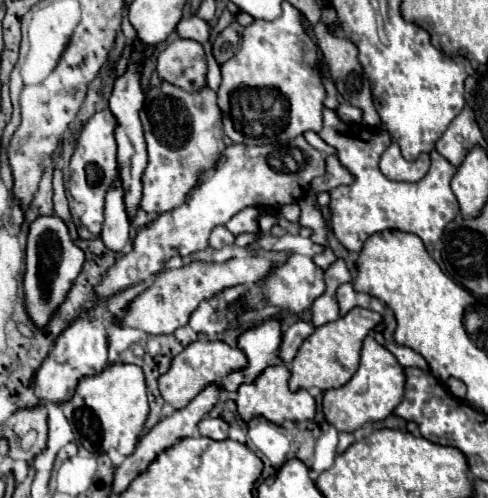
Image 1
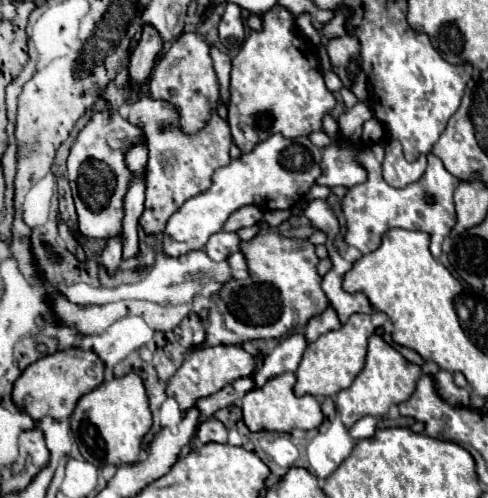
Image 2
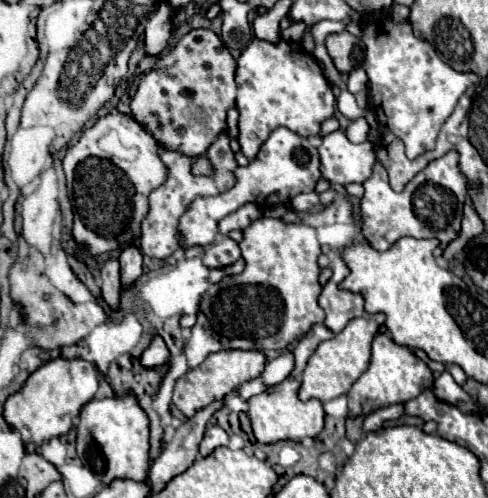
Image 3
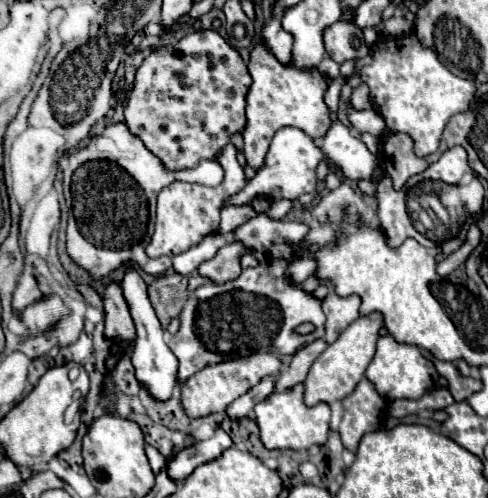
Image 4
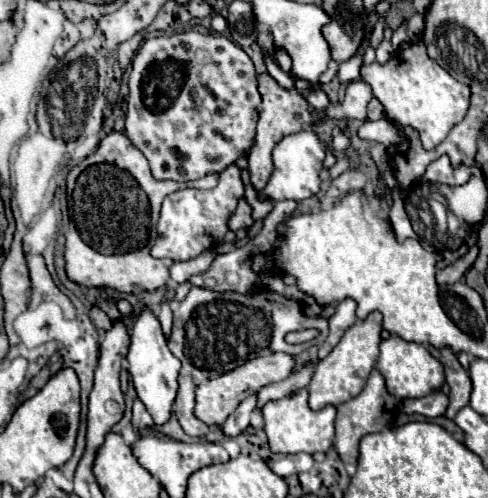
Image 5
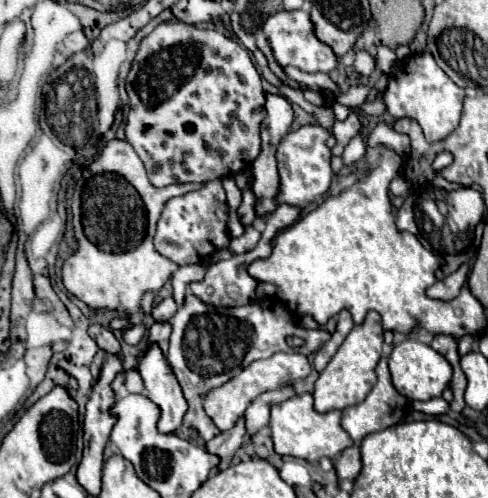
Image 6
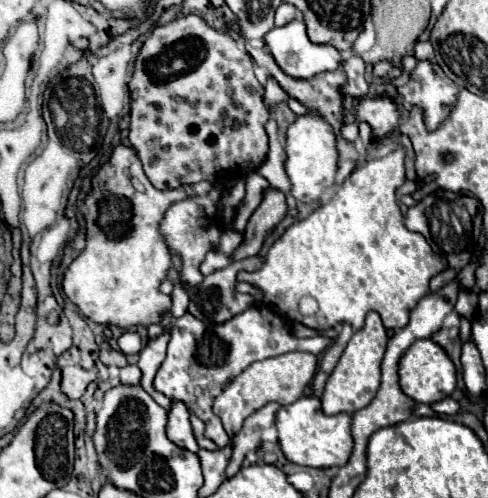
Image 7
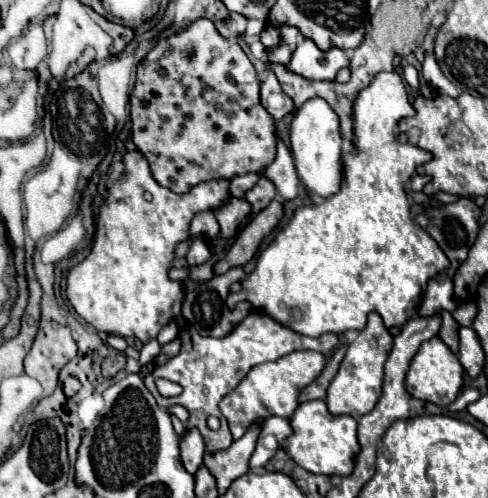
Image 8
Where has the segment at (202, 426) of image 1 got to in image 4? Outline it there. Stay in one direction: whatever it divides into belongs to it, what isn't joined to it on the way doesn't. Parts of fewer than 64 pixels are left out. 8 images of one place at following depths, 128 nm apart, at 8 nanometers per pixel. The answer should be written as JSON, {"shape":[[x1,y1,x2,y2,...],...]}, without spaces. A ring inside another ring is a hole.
{"shape":[[216,430,212,438,204,440,204,442,196,442,188,448,182,448,180,452,176,452,168,462,166,462,166,472,172,480,182,482,184,478,188,478,196,466,206,464,210,460,216,460,226,448,232,446,230,436,224,430]]}

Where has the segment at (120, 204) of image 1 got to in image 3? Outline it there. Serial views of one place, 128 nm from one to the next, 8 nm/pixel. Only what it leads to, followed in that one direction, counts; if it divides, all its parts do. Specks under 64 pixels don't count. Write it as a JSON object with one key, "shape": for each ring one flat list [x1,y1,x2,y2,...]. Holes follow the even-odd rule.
{"shape":[[110,258,104,264,100,276,102,276,102,298,104,298,104,302,112,310,118,310,118,306,120,306,120,266,118,266,118,260]]}

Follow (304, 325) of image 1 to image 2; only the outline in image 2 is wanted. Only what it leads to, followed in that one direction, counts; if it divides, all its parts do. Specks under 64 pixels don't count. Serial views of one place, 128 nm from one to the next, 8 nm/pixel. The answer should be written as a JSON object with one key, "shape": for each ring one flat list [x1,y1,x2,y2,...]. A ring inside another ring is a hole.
{"shape":[[290,334,288,338,280,340,278,346,264,358,262,368,256,370,254,374,256,388,262,388,274,376,280,376,284,372,296,372,304,350,306,340,302,334]]}

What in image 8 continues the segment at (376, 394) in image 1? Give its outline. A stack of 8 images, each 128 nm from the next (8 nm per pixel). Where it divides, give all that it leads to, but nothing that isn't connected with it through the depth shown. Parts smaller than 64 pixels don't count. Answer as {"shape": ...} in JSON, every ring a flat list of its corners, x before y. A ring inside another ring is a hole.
{"shape":[[434,336,432,340,424,342,420,350,416,352,410,364,408,376,406,376,406,390,424,402,434,402,438,406,450,406,456,400,462,388,462,382,464,382,464,368,458,356,438,336]]}

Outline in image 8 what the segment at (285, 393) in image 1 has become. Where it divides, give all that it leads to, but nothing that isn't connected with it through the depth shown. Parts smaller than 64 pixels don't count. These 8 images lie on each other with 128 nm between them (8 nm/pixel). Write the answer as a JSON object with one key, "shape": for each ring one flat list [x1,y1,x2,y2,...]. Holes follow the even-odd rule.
{"shape":[[310,400,296,408,294,416,290,418,290,426,294,434,286,442,286,452,298,466,312,474,326,476,348,476,354,470,360,444,356,436,356,420,352,416,334,416,326,408,324,400]]}

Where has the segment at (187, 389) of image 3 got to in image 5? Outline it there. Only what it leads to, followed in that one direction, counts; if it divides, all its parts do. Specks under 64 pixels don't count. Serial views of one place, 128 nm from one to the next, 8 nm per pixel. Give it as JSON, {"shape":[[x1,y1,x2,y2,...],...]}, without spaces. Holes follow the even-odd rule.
{"shape":[[282,352,248,360,240,368,236,368,236,370,224,374,224,376,220,376,220,378,216,378,216,380,208,380,208,384,202,384,196,390,196,416,204,424,208,424,212,428,214,426,222,426,226,422,226,418,238,408,238,404,244,398,256,394,260,388,264,388,268,384,274,384,274,382,280,382,280,380,288,378,294,368,296,368,294,358,290,354,282,354]]}

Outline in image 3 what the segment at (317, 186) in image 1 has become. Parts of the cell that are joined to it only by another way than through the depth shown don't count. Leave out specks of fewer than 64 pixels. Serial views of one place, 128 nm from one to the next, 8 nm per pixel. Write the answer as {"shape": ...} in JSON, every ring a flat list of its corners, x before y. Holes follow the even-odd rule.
{"shape":[[340,130,326,134,318,152,322,176,332,184,362,184,372,174,376,162,374,146,370,142,352,144]]}

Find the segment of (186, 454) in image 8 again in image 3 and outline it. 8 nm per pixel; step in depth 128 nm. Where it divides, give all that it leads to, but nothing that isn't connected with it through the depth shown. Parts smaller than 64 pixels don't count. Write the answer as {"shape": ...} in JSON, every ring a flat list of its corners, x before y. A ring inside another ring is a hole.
{"shape":[[128,246,120,252,120,274,122,274,122,290,130,290,134,282,142,276,142,254,138,248],[158,334,152,336,150,346,142,352,140,364,148,370,156,370,156,372,162,372,162,374,166,374,170,370,170,352,168,352,164,340]]}

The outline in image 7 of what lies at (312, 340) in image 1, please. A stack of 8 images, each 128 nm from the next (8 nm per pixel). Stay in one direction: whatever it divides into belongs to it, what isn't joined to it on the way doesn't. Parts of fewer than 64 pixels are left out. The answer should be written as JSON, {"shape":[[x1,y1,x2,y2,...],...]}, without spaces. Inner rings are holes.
{"shape":[[370,312,366,316,366,326,354,332,334,372,328,376,324,394,320,398,324,414,342,414,342,412,354,414,372,402,380,386,380,362,386,350,386,342,388,342,388,334,386,328,382,326,380,316,376,312]]}

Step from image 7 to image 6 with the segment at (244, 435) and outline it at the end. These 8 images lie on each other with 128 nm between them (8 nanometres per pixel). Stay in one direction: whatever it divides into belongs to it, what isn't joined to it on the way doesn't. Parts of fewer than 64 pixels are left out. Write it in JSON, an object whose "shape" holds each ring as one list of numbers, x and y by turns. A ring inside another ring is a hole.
{"shape":[[282,388,280,392,264,392,264,396,258,396,246,412,246,432,248,436,256,434,260,428,270,424,270,408,274,404,280,404,294,396,294,388]]}

